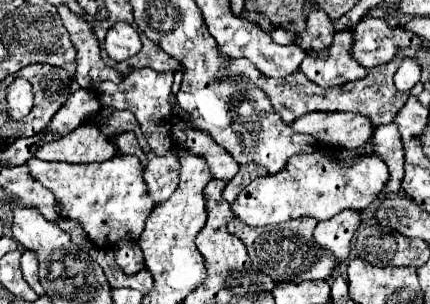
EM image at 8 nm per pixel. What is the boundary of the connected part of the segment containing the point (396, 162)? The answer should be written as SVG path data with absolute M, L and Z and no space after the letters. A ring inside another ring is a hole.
M394 123L380 125L372 133L372 149L378 157L382 157L390 169L390 179L384 185L384 195L398 193L400 181L404 175L404 151L400 147L400 133L396 131Z

